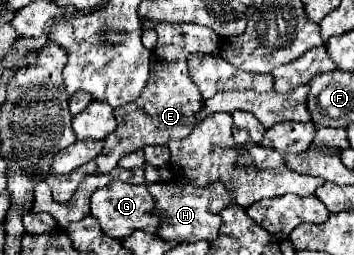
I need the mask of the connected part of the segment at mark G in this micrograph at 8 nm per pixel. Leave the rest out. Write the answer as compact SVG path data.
M113 183L107 189L99 189L91 195L91 215L99 221L101 229L111 237L127 237L137 229L155 233L159 219L151 215L155 201L147 191L147 185L127 185L127 183Z

